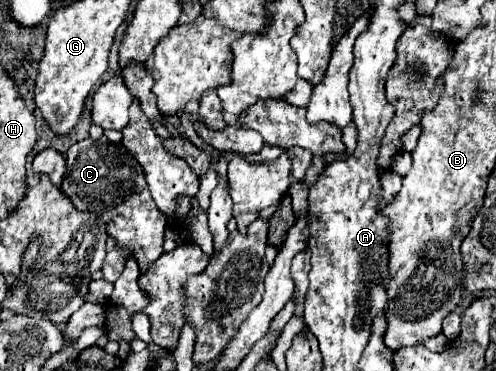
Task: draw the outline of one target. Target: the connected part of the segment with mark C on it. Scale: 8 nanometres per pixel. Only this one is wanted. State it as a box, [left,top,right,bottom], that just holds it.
[59,136,167,282]

